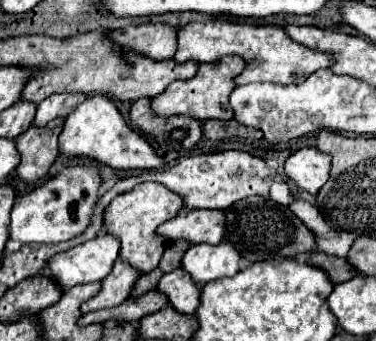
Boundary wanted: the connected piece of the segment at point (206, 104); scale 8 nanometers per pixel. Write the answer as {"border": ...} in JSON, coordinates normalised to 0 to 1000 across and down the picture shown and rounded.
{"border":[[[593,167],[588,179],[566,185],[529,185],[524,220],[497,238],[460,238],[434,273],[402,290],[402,320],[412,337],[449,343],[449,337],[503,337],[524,355],[551,349],[614,349],[620,320],[609,308],[609,273],[625,261],[620,226],[641,214],[652,179],[641,167]]]}

